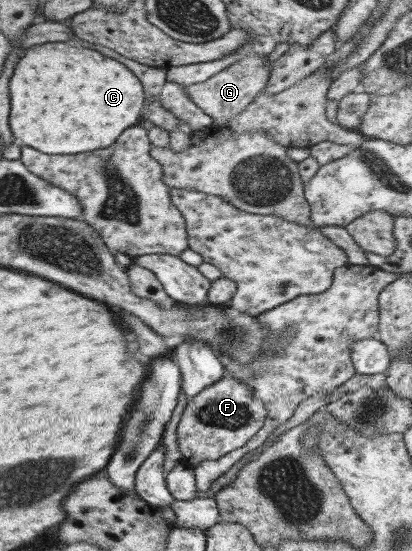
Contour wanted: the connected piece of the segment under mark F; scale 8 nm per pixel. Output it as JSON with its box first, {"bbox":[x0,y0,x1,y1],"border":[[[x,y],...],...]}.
{"bbox":[176,376,267,468],"border":[[[224,376],[218,382],[205,386],[204,390],[193,396],[189,404],[185,406],[176,426],[176,444],[181,453],[180,464],[192,468],[197,462],[203,460],[217,460],[228,452],[241,448],[245,442],[262,427],[267,416],[265,405],[261,400],[253,397],[253,391],[245,383]]]}

